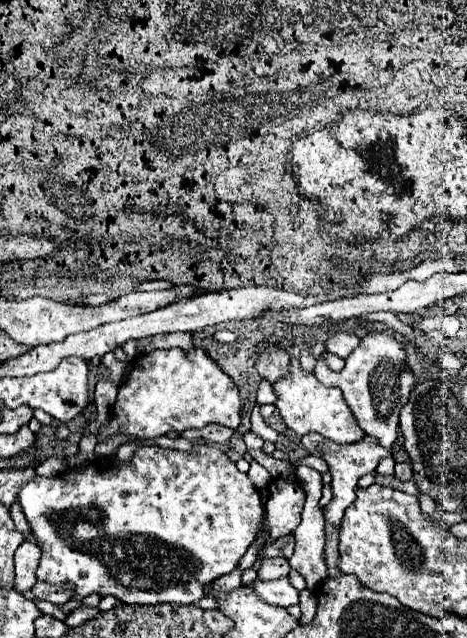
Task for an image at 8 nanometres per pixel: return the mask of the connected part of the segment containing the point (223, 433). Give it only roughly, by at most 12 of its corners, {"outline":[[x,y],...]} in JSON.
{"outline":[[210,424],[203,429],[186,430],[181,437],[194,442],[204,439],[229,444],[234,430]]}

